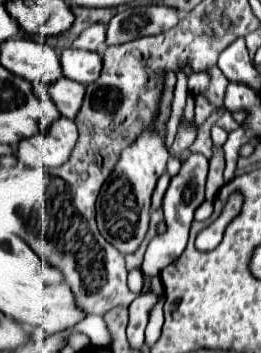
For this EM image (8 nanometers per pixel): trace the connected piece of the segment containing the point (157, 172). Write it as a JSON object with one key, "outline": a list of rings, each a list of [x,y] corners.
{"outline":[[[170,75],[170,79],[166,79],[166,99],[162,99],[162,115],[158,117],[158,123],[152,129],[144,131],[134,145],[122,151],[118,165],[114,167],[110,179],[104,183],[98,197],[98,207],[96,207],[98,229],[102,237],[124,255],[134,253],[140,247],[150,227],[150,197],[154,193],[158,177],[166,171],[166,161],[168,161],[168,151],[162,133],[166,133],[166,119],[170,117],[174,83],[176,83],[176,75]]]}

